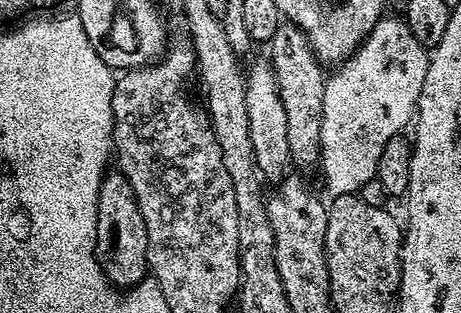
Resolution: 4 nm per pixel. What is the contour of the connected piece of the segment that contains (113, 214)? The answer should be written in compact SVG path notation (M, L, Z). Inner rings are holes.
M118 169L109 170L100 186L96 260L117 289L136 287L149 274L146 221L142 221L134 189L130 189L130 181L126 181L126 177Z

